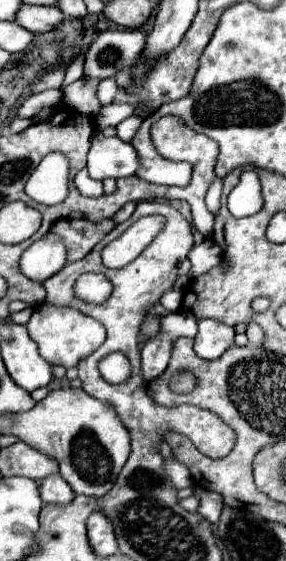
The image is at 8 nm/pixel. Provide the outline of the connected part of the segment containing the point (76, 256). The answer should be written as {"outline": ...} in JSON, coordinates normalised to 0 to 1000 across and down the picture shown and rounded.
{"outline":[[[301,389],[280,392],[203,392],[182,399],[175,414],[210,421],[231,446],[238,446],[238,467],[266,467],[287,463],[378,414],[392,414],[392,406],[406,403],[406,396],[392,389],[350,392],[350,396],[322,396]]]}

